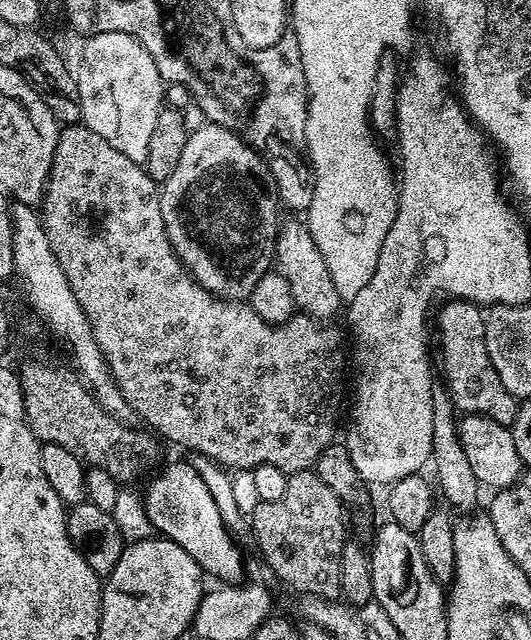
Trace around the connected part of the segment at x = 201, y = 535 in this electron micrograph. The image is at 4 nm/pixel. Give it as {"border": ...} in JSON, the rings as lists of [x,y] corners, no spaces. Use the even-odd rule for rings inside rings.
{"border":[[[190,462],[167,464],[148,481],[149,489],[143,492],[147,518],[164,539],[183,546],[206,577],[214,576],[217,579],[214,581],[221,584],[240,585],[246,575],[247,561],[245,556],[241,557],[242,545],[223,524],[215,499],[199,471]]]}

